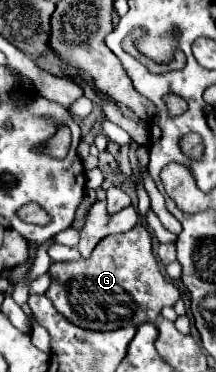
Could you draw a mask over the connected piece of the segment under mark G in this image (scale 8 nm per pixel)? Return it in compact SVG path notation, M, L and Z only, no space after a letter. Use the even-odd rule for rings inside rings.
M140 223L126 233L102 239L88 259L52 263L50 277L52 283L46 297L52 299L54 307L74 325L94 331L156 323L162 307L174 307L180 299L178 289L158 271L158 263L152 255L150 233Z

